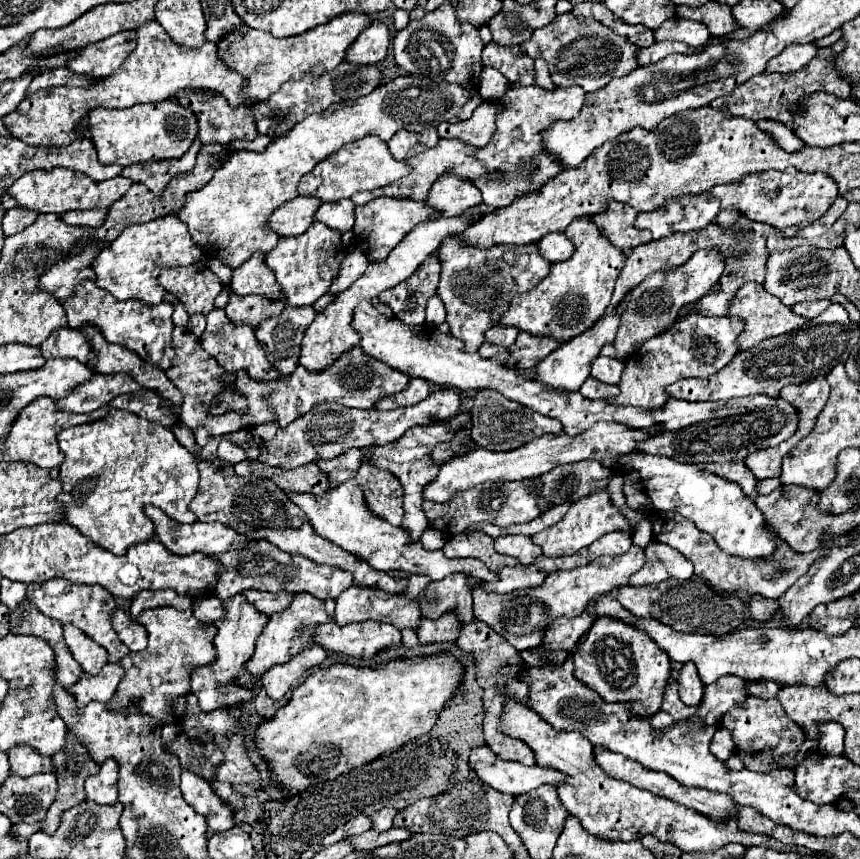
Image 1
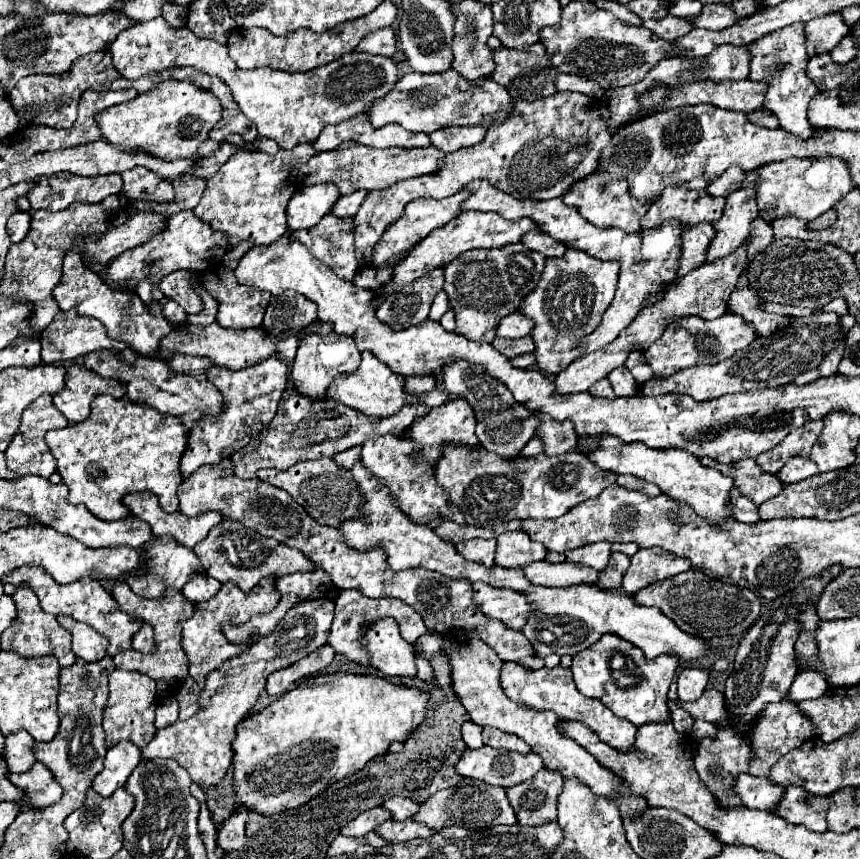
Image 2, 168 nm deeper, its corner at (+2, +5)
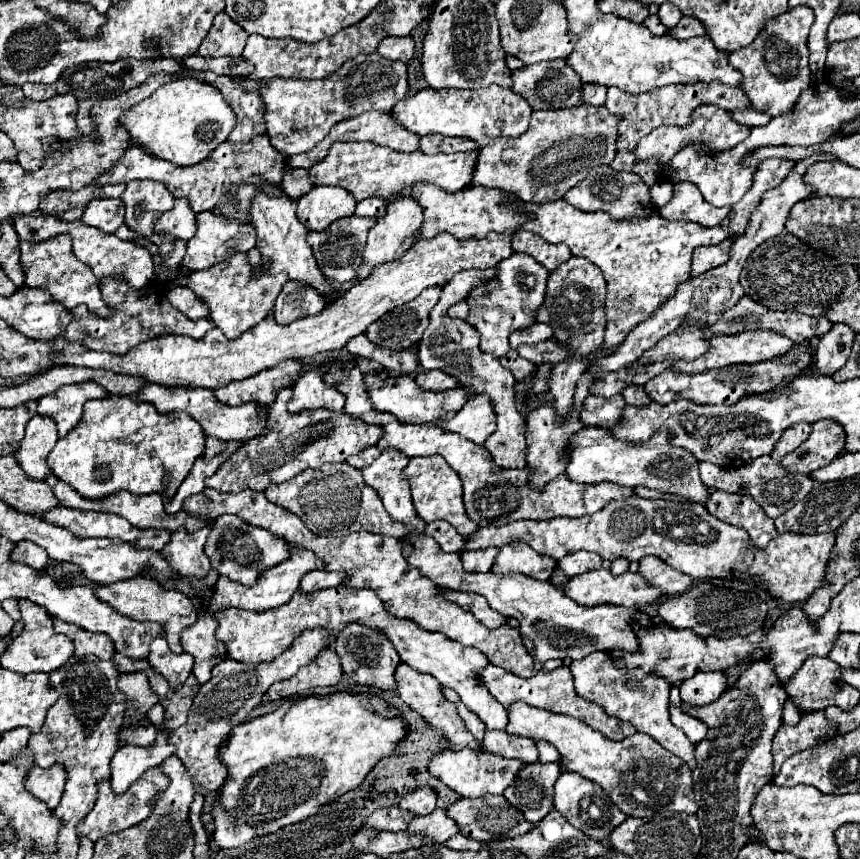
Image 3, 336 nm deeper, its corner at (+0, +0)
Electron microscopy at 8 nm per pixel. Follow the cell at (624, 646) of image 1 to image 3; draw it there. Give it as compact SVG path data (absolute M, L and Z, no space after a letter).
M594 652L594 654L578 660L578 662L572 662L570 670L574 676L576 692L582 698L598 704L600 708L604 708L614 718L634 724L634 728L638 732L650 734L658 744L662 744L666 750L670 750L672 754L682 758L692 770L696 768L694 744L688 740L688 736L680 728L676 728L670 722L670 714L668 714L670 684L666 680L662 680L656 674L646 674L638 668L636 670L616 668L606 652Z

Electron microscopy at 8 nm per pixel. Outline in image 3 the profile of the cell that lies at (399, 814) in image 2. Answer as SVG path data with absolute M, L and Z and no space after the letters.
M418 788L414 792L408 792L402 800L400 800L400 808L410 810L412 814L420 816L420 814L430 814L436 808L436 792L430 788Z

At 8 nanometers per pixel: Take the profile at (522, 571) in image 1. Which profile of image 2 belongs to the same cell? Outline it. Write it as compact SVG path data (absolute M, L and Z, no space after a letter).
M530 563L522 567L526 579L546 587L568 587L568 585L592 585L596 583L596 571L578 563Z

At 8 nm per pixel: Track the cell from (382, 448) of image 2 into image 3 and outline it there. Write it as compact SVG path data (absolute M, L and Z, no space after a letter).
M426 456L426 458L410 458L410 464L404 470L404 476L410 480L412 486L412 504L416 514L424 522L432 520L446 520L450 522L462 536L470 536L478 526L466 516L466 508L462 506L462 482L458 474L448 466L442 456Z

